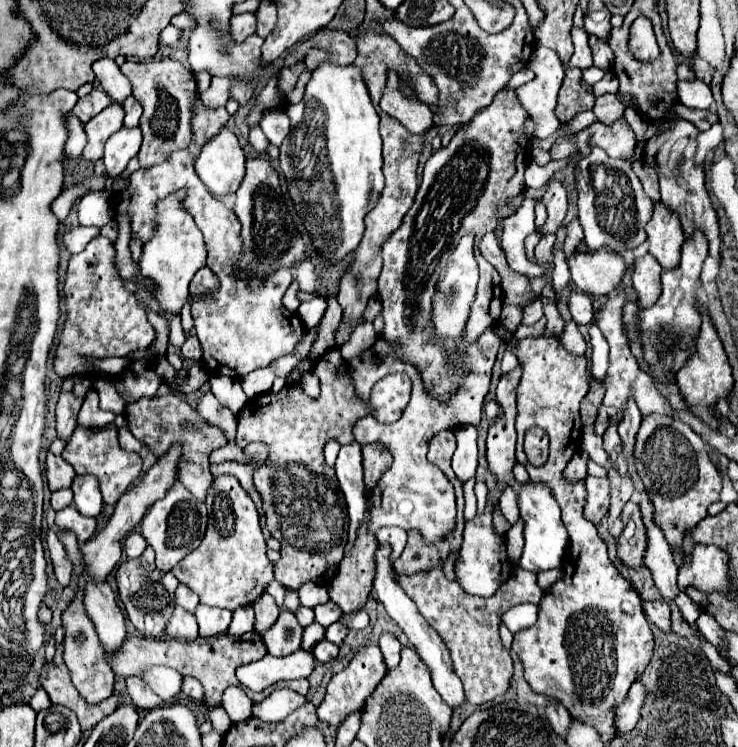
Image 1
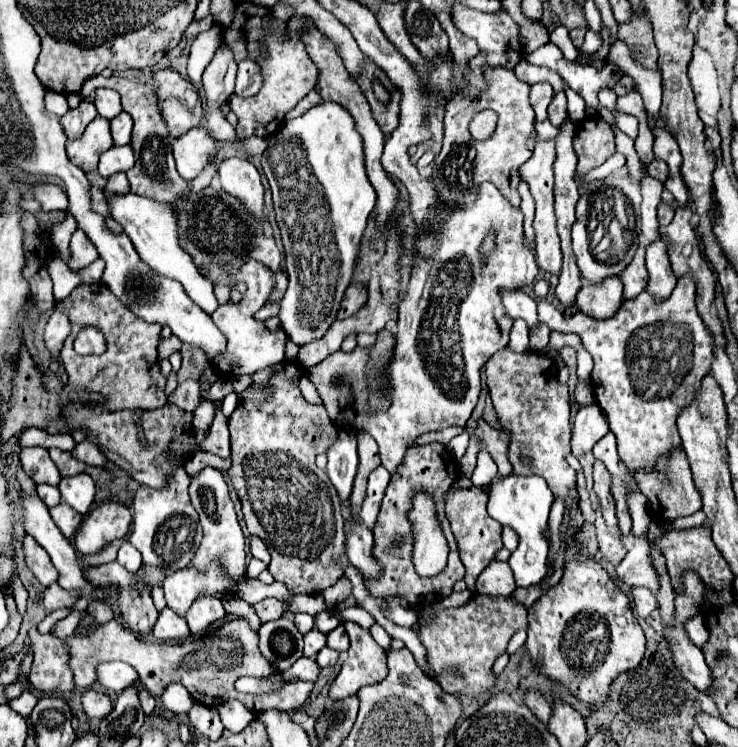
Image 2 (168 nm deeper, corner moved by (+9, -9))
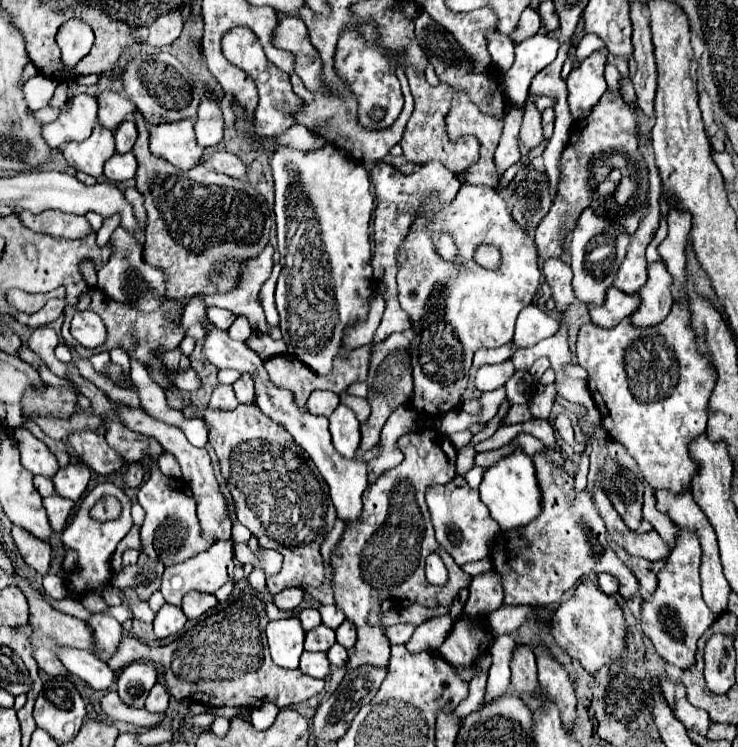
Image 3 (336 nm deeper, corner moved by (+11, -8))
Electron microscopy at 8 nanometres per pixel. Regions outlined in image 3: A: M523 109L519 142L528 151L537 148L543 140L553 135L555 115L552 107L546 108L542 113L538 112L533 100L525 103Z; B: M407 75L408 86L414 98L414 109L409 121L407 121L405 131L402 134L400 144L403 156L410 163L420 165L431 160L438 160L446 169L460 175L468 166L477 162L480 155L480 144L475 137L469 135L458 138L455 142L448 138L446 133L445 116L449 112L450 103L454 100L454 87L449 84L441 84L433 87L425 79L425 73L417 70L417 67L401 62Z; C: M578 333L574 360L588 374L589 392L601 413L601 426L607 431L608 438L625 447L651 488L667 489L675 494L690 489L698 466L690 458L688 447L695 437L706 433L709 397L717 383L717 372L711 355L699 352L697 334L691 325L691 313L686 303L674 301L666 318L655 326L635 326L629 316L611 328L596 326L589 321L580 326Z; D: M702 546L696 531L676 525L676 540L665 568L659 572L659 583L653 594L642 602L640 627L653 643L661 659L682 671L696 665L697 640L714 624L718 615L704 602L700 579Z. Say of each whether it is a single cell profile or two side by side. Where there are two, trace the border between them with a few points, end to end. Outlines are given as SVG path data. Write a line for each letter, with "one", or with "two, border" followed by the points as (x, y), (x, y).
A: two, border (542, 113), (542, 133), (546, 138)
B: one
C: one
D: one

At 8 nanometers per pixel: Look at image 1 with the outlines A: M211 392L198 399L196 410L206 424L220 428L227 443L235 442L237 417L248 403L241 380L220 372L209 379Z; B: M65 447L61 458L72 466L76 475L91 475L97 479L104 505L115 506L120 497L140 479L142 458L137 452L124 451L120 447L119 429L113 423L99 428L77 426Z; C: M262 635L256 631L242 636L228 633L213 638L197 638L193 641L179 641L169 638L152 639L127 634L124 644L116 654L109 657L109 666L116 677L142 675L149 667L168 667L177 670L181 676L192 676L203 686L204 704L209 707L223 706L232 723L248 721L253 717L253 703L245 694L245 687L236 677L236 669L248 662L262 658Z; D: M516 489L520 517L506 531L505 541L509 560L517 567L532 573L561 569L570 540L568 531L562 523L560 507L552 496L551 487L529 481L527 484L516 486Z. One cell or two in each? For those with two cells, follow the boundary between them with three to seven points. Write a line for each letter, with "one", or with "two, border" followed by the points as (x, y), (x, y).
A: two, border (210, 393), (223, 405), (236, 417)
B: one
C: two, border (245, 690), (237, 686), (229, 686), (222, 693), (221, 704)
D: two, border (521, 516), (523, 520), (522, 534), (524, 545), (516, 563)

